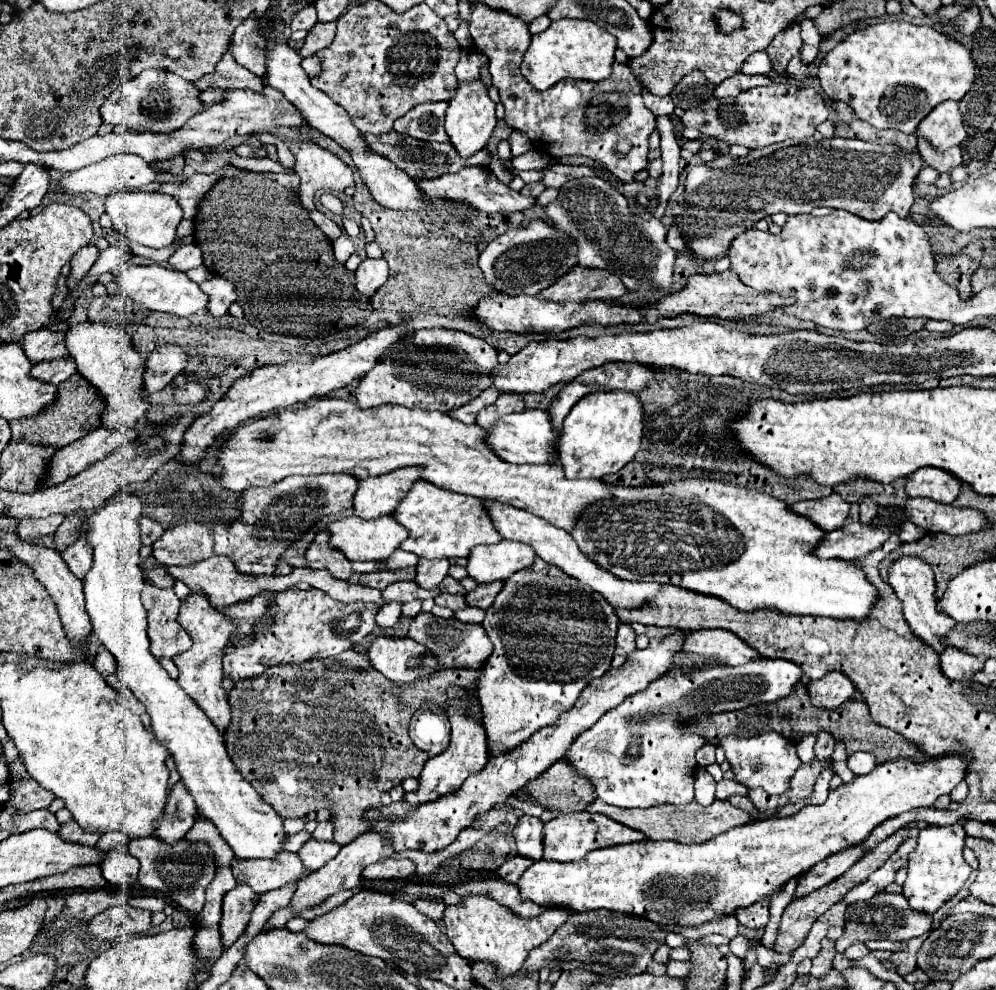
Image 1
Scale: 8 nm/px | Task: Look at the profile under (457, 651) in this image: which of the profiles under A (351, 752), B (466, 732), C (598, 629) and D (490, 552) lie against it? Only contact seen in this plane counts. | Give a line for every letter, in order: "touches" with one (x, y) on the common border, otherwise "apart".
A: touches (459, 668)
B: apart
C: touches (491, 643)
D: apart

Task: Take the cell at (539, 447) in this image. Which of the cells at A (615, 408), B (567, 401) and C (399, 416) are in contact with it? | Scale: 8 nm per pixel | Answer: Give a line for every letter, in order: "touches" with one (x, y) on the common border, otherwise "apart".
A: touches (556, 448)
B: touches (550, 422)
C: touches (509, 462)

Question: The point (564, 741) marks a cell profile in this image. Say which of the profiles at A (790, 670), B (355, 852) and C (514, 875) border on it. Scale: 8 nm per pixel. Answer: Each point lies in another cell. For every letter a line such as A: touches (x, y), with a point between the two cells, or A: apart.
A: touches (613, 708)
B: touches (384, 836)
C: apart

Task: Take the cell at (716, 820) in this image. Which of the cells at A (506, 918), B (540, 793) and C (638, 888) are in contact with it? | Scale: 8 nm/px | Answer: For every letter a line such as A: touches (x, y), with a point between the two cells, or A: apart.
A: apart
B: touches (591, 803)
C: touches (701, 842)

